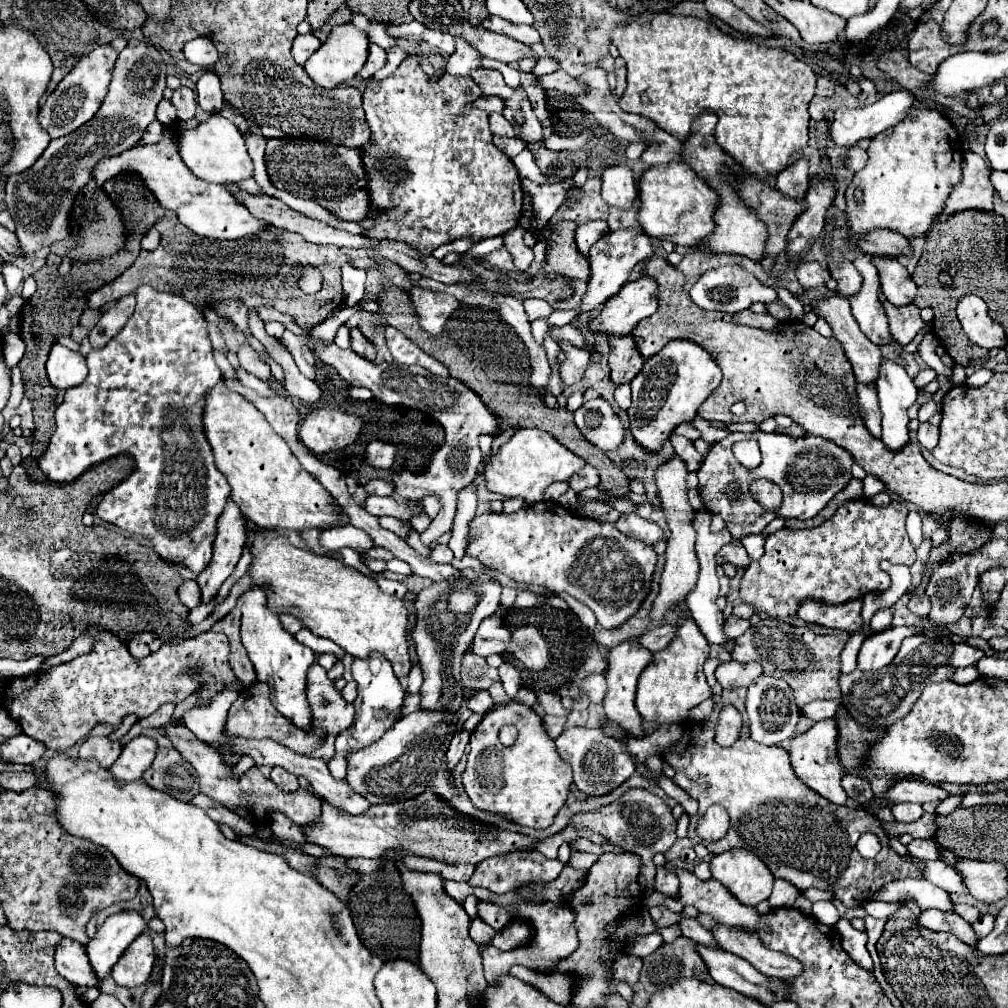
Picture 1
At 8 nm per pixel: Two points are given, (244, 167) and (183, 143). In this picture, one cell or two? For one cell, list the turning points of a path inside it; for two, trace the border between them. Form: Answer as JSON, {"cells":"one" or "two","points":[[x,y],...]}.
{"cells":"one","points":[[213,155]]}

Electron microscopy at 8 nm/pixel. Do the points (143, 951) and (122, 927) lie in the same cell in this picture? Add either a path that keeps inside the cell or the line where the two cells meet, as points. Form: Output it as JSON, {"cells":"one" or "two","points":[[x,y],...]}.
{"cells":"two","points":[[111,974],[112,967],[123,956],[124,951],[142,933],[148,931]]}

